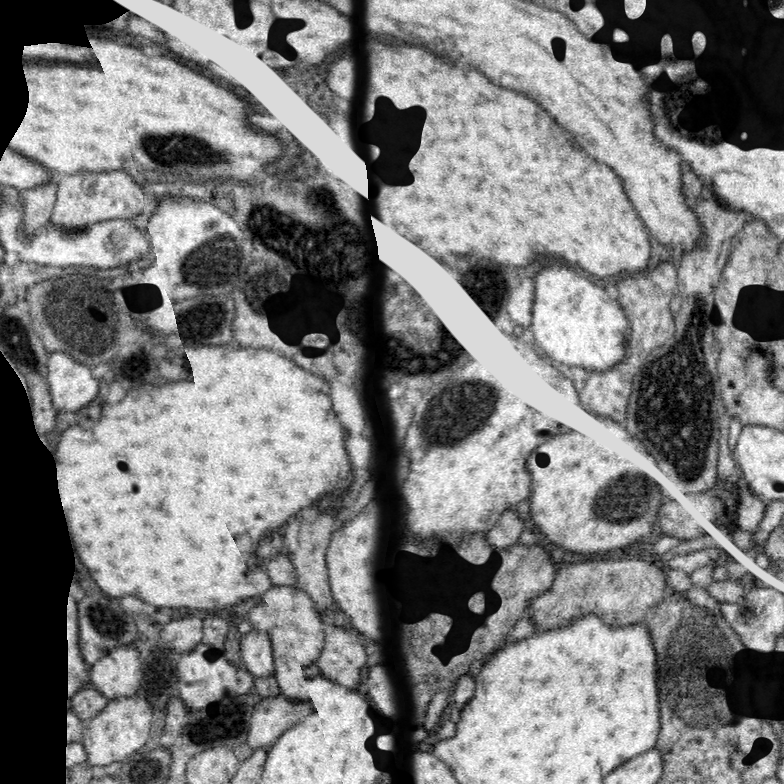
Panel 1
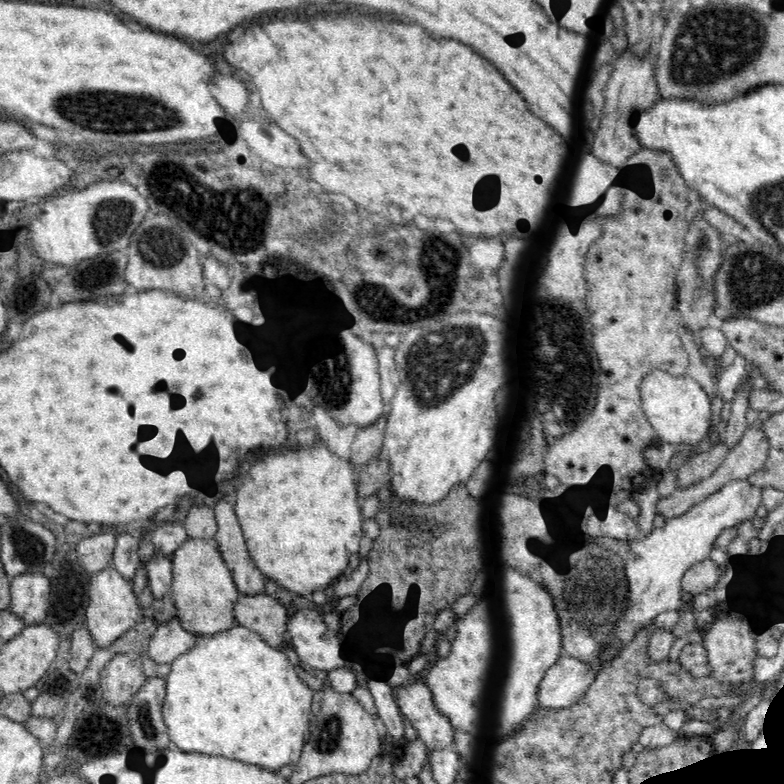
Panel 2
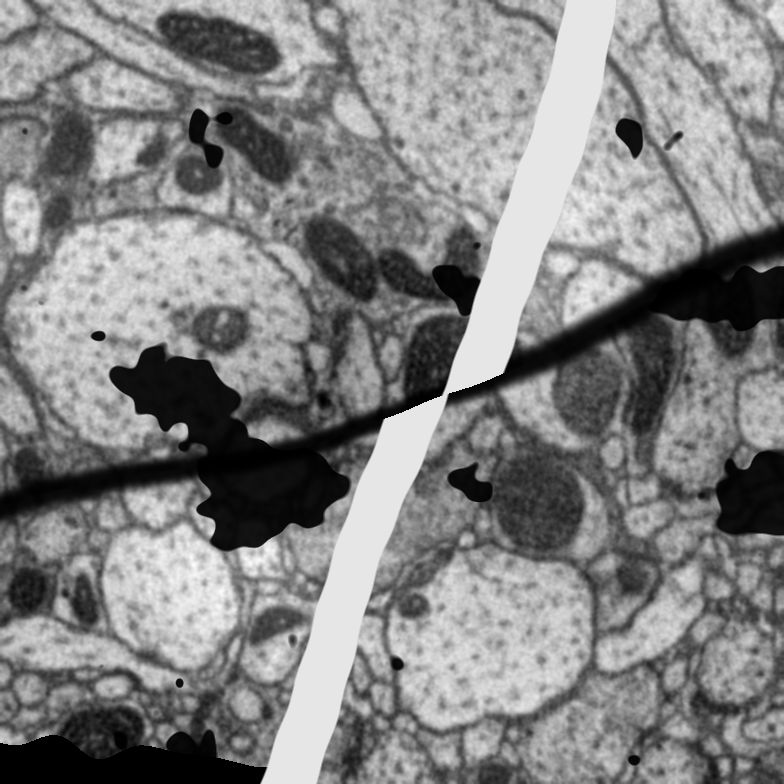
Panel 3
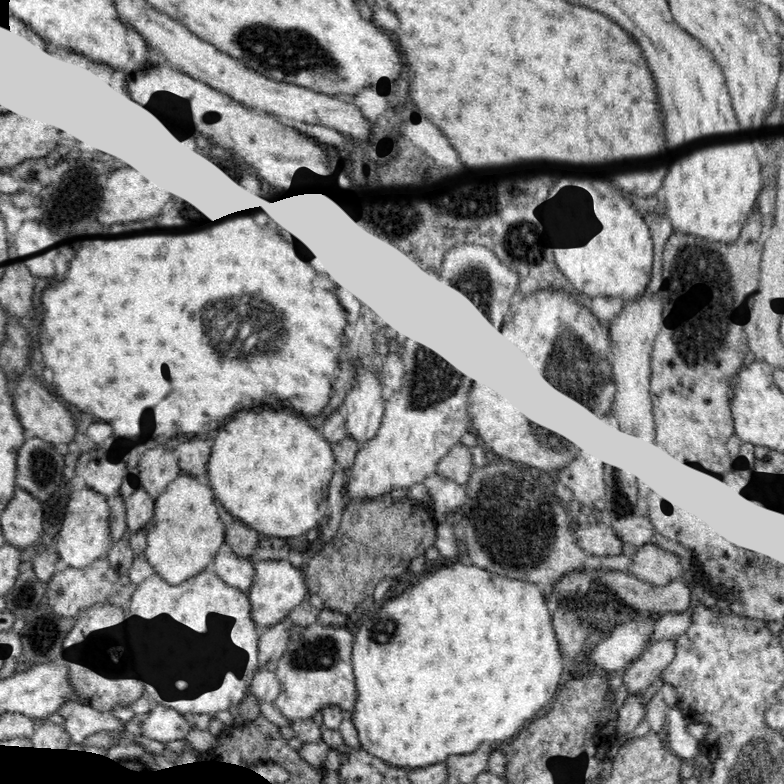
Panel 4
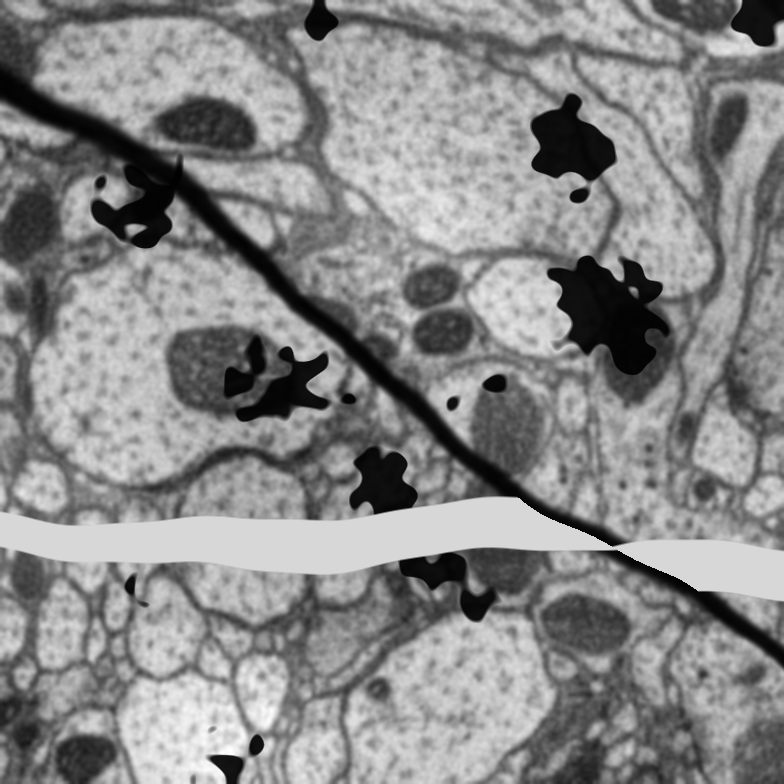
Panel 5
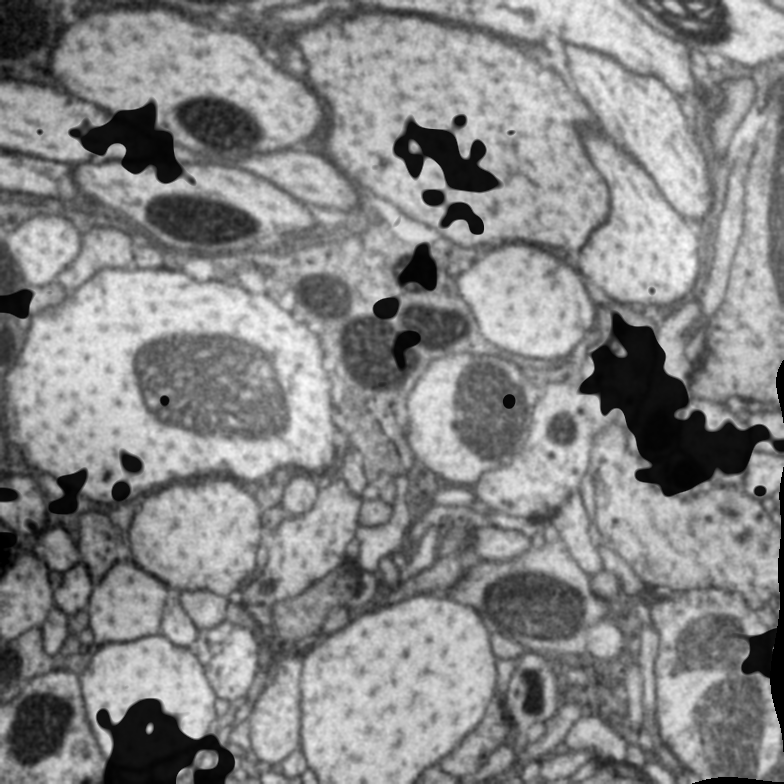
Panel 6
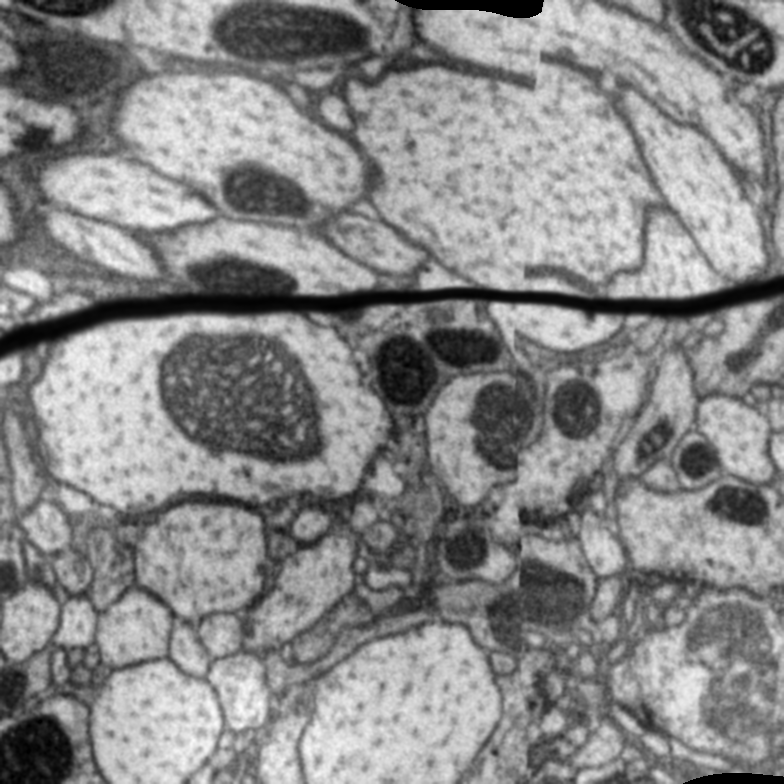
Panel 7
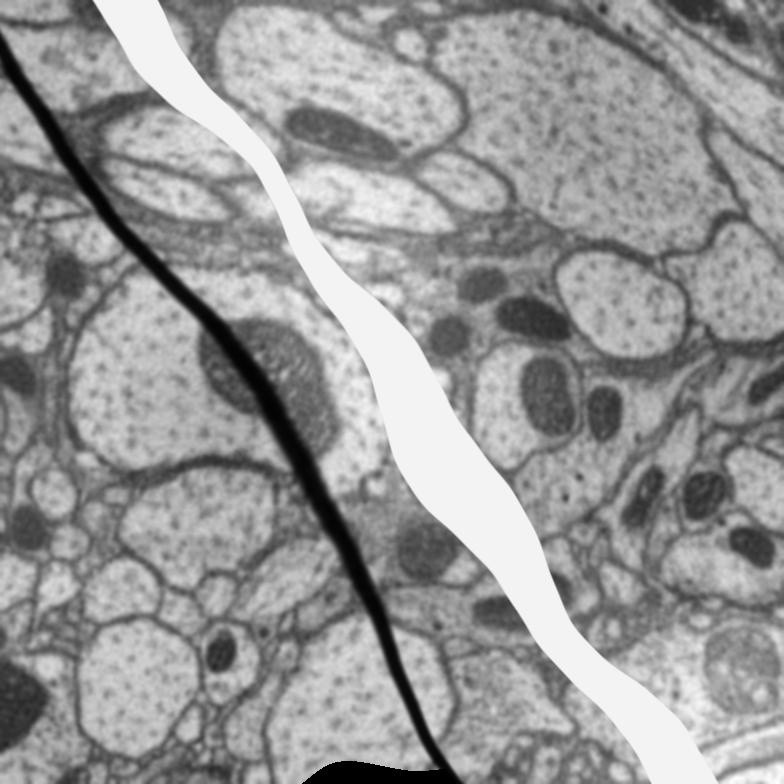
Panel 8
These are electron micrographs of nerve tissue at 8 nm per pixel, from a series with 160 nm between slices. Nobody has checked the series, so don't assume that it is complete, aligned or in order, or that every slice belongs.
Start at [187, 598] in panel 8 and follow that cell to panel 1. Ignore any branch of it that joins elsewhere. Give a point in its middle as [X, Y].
[342, 662]

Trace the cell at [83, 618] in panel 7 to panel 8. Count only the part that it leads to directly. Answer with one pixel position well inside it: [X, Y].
[58, 587]

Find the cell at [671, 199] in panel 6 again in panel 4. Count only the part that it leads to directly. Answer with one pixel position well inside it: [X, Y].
[730, 28]

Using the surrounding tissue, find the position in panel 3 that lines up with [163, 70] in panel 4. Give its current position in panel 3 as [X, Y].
[123, 75]

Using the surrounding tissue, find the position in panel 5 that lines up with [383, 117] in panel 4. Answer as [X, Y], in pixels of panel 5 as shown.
[283, 168]

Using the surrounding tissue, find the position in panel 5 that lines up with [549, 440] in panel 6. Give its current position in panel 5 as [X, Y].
[559, 453]

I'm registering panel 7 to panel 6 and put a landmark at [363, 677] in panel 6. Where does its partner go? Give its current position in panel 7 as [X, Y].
[383, 701]

